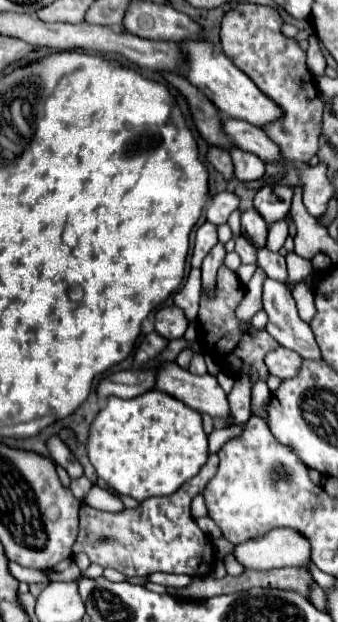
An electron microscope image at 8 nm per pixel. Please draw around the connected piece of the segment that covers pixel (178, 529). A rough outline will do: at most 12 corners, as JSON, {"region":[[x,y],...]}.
{"region":[[212,453],[176,495],[120,513],[80,507],[72,555],[128,577],[204,577],[214,545],[192,499]]}

